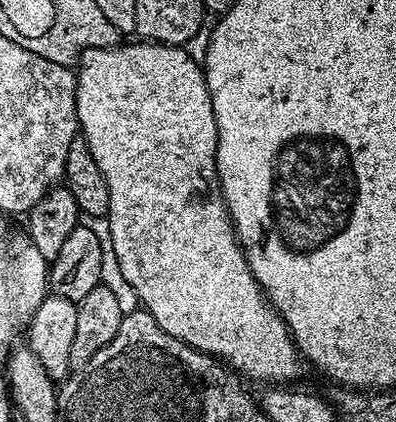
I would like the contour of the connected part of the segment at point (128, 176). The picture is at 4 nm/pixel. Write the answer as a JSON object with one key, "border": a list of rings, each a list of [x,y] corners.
{"border":[[[136,39],[133,45],[124,44],[117,43],[109,49],[87,49],[80,56],[78,68],[75,70],[76,110],[80,133],[82,140],[90,147],[90,155],[94,155],[94,163],[98,163],[98,171],[102,171],[106,179],[106,187],[110,187],[110,207],[106,220],[109,225],[109,239],[113,243],[113,251],[117,255],[123,278],[137,293],[139,304],[147,313],[154,315],[158,327],[162,327],[166,335],[174,335],[174,339],[186,343],[197,353],[215,357],[241,378],[249,377],[252,381],[294,380],[300,373],[300,365],[302,366],[300,350],[292,339],[292,332],[254,279],[244,254],[244,246],[236,238],[236,229],[228,218],[228,208],[217,184],[216,120],[201,62],[190,59],[187,48],[178,45],[158,45],[143,39]]]}

